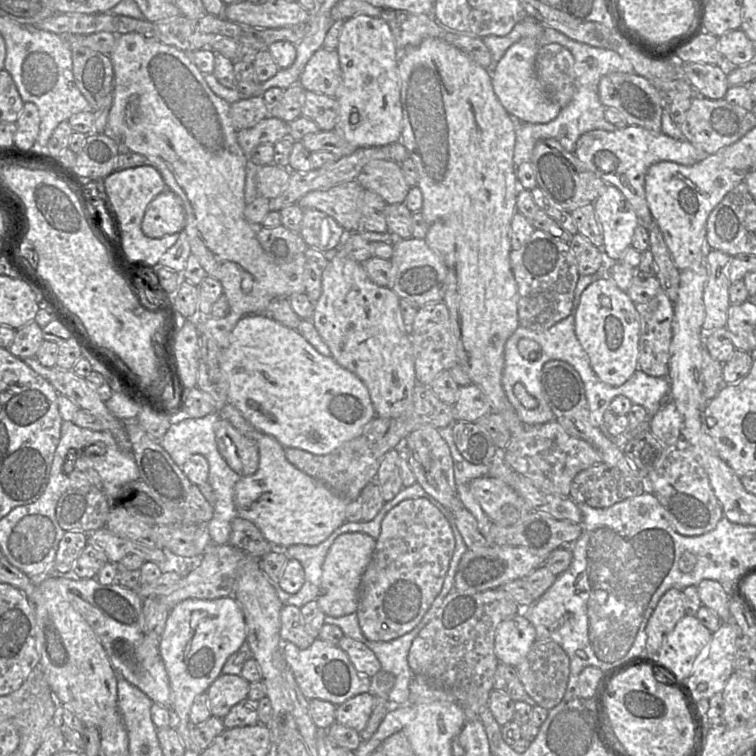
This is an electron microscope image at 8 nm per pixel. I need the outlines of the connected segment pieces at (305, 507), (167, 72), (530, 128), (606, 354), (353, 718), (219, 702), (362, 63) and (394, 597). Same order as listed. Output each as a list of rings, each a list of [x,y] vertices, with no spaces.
[[[230,403],[219,408],[216,413],[220,419],[227,420],[241,434],[253,440],[258,447],[258,469],[254,474],[242,477],[237,481],[234,505],[237,515],[252,522],[274,548],[284,549],[291,545],[317,545],[326,540],[346,521],[345,510],[348,501],[321,481],[293,466],[285,457],[285,448],[275,439],[254,429]]]
[[[126,33],[117,36],[109,56],[114,69],[114,91],[102,134],[117,139],[122,149],[142,155],[159,171],[167,189],[180,198],[185,213],[184,231],[191,253],[207,276],[220,282],[222,295],[229,304],[229,314],[224,318],[199,318],[199,331],[210,336],[220,350],[225,350],[230,344],[232,330],[243,316],[265,314],[268,304],[276,297],[305,293],[306,258],[300,255],[292,262],[278,265],[261,249],[255,235],[256,227],[244,219],[247,158],[237,143],[236,130],[230,118],[230,104],[210,89],[204,74],[188,53],[138,33]]]
[[[549,27],[544,28],[538,43],[539,47],[545,44],[559,44],[571,52],[574,58],[575,93],[571,102],[561,108],[559,115],[546,124],[516,121],[514,147],[514,163],[516,166],[530,162],[534,147],[541,140],[557,139],[568,151],[573,152],[576,141],[582,134],[592,130],[615,131],[619,129],[605,118],[606,107],[601,103],[599,97],[600,79],[615,72],[634,73],[631,62],[622,58],[616,52],[574,41]]]
[[[610,277],[594,281],[582,292],[575,312],[575,334],[600,380],[621,386],[638,369],[640,316],[636,304]]]
[[[368,692],[358,694],[337,705],[336,721],[359,733],[366,727],[373,705],[374,696]]]
[[[222,673],[206,691],[212,716],[224,718],[234,705],[247,699],[248,691],[243,677]]]
[[[357,15],[341,23],[336,51],[342,80],[336,94],[339,117],[333,129],[357,148],[385,146],[399,141],[402,124],[398,52],[389,24],[380,17]]]
[[[426,498],[403,500],[385,515],[372,559],[361,577],[355,612],[361,631],[368,640],[390,641],[418,626],[442,590],[455,545],[449,520]]]

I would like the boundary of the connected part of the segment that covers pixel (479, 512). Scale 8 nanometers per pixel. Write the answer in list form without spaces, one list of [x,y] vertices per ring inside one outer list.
[[[452,423],[437,430],[450,450],[458,496],[464,507],[475,517],[482,533],[487,537],[487,529],[492,523],[471,493],[470,484],[472,480],[488,475],[490,467],[484,464],[473,464],[463,459],[454,443]]]

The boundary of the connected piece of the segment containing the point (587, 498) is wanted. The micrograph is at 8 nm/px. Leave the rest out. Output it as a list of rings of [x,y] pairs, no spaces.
[[[595,464],[573,478],[569,497],[576,504],[608,508],[643,493],[652,493],[648,474],[645,478],[628,477],[617,468]]]

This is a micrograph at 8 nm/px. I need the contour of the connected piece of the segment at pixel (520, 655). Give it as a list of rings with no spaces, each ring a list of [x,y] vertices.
[[[519,613],[498,625],[495,654],[499,662],[516,667],[526,657],[536,639],[534,626],[524,613]]]

